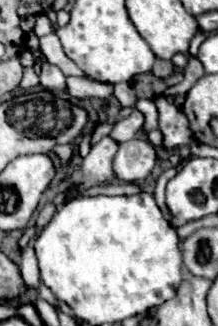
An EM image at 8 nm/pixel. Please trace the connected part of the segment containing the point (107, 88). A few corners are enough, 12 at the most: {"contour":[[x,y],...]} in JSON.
{"contour":[[67,77],[67,91],[77,99],[95,97],[105,101],[113,85]]}

